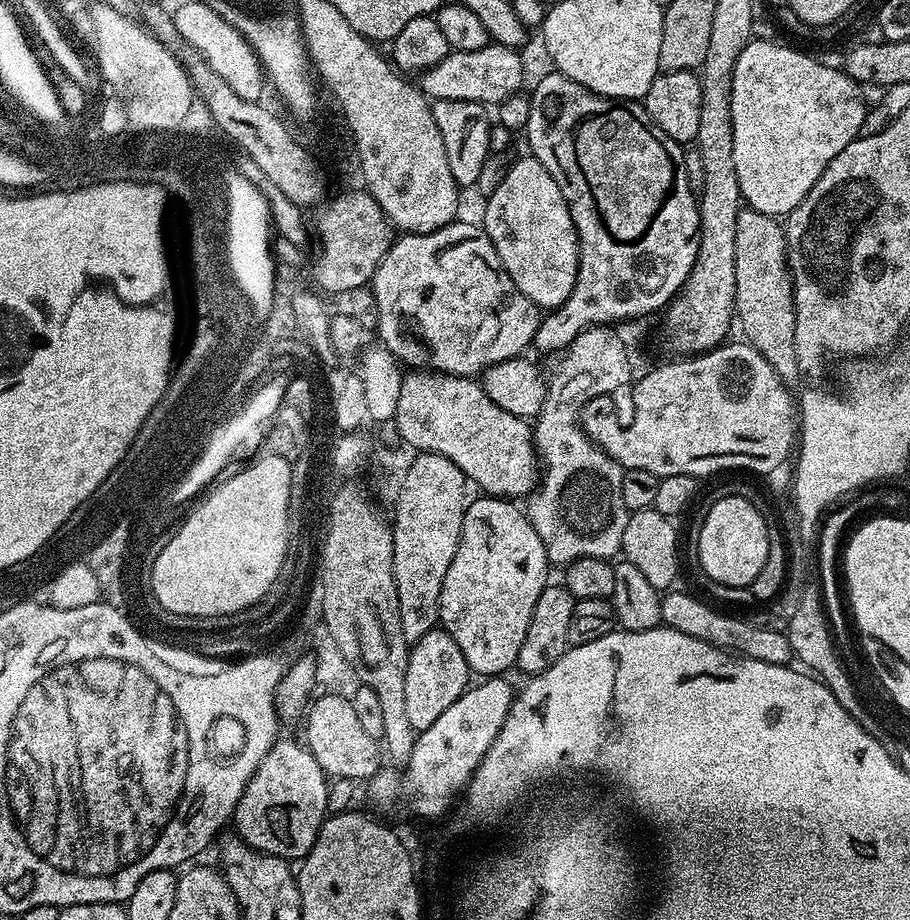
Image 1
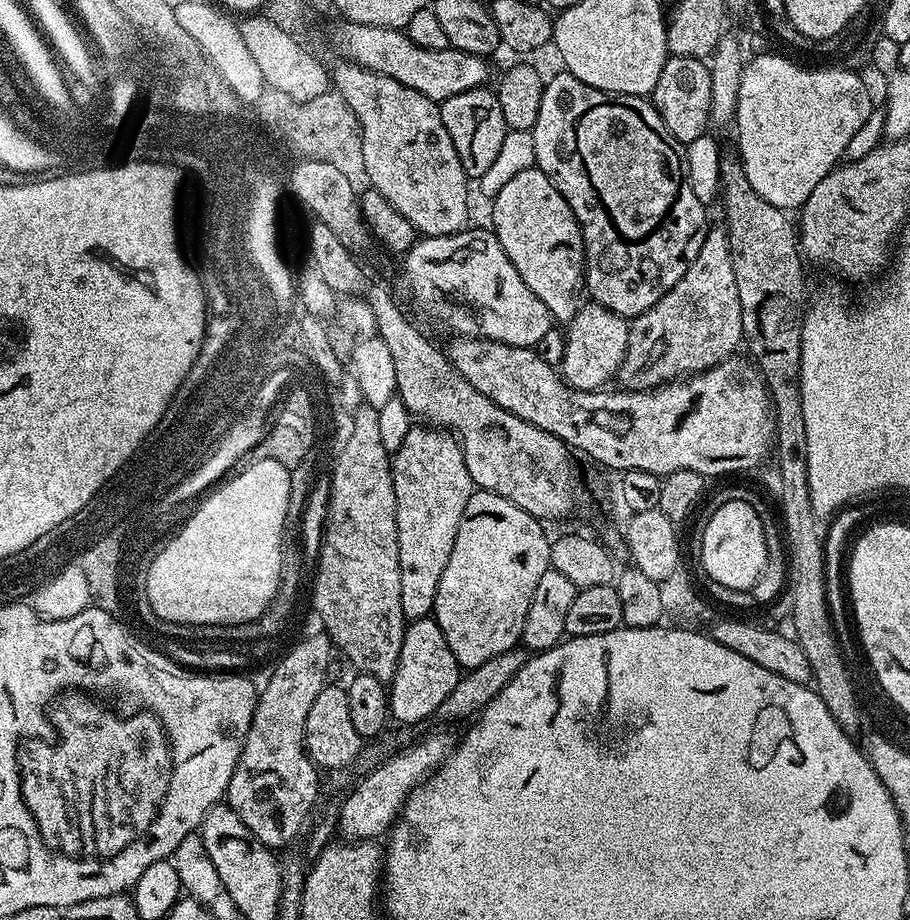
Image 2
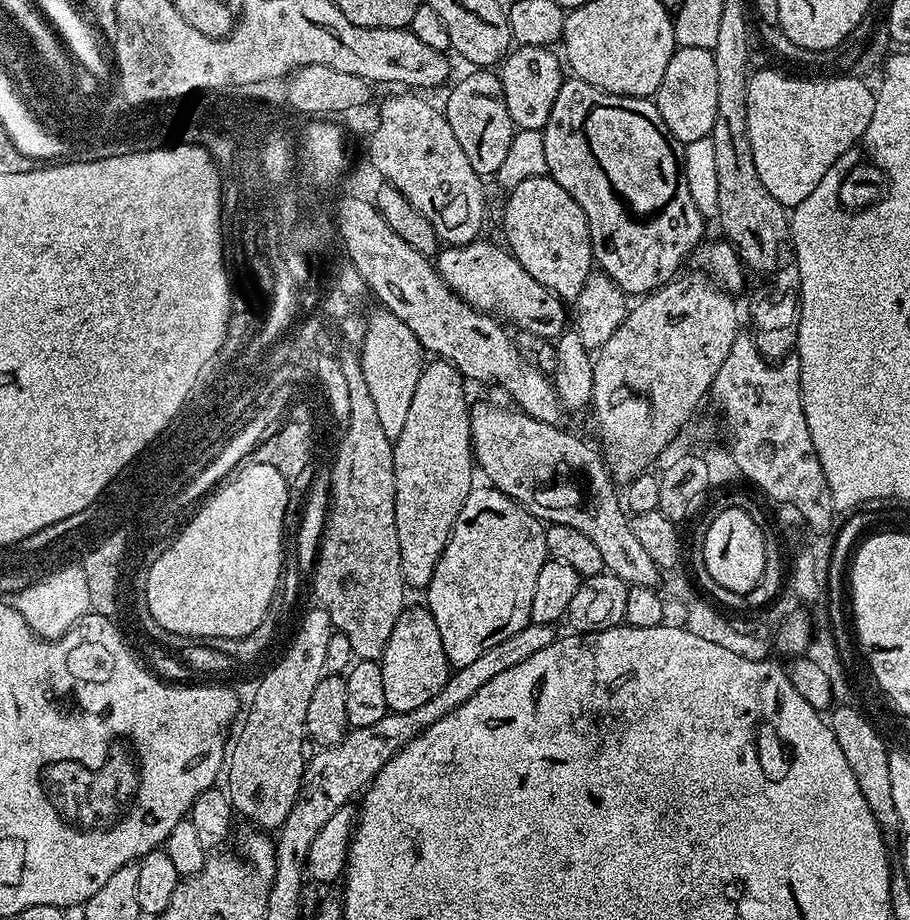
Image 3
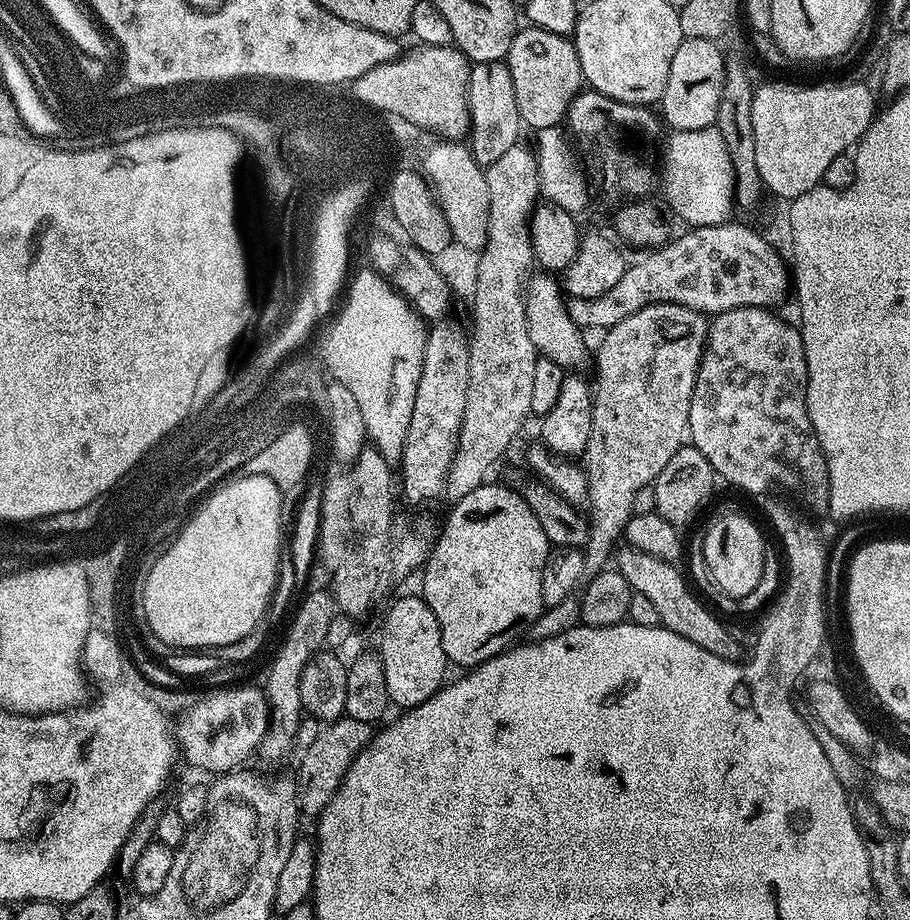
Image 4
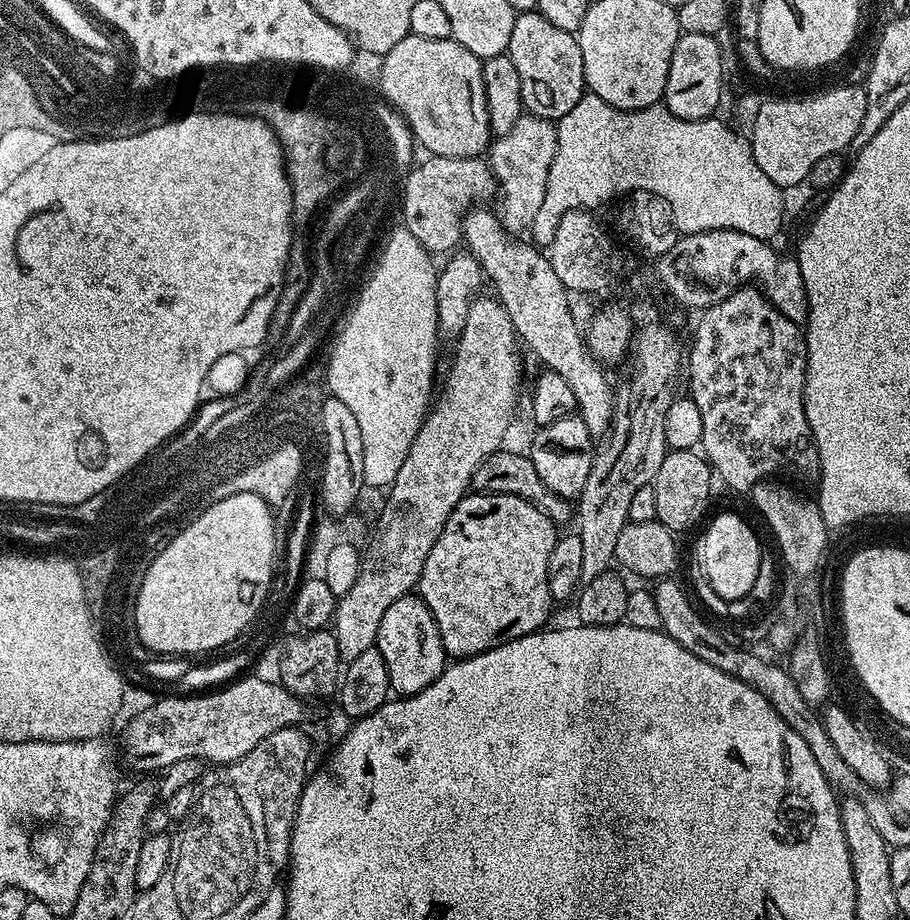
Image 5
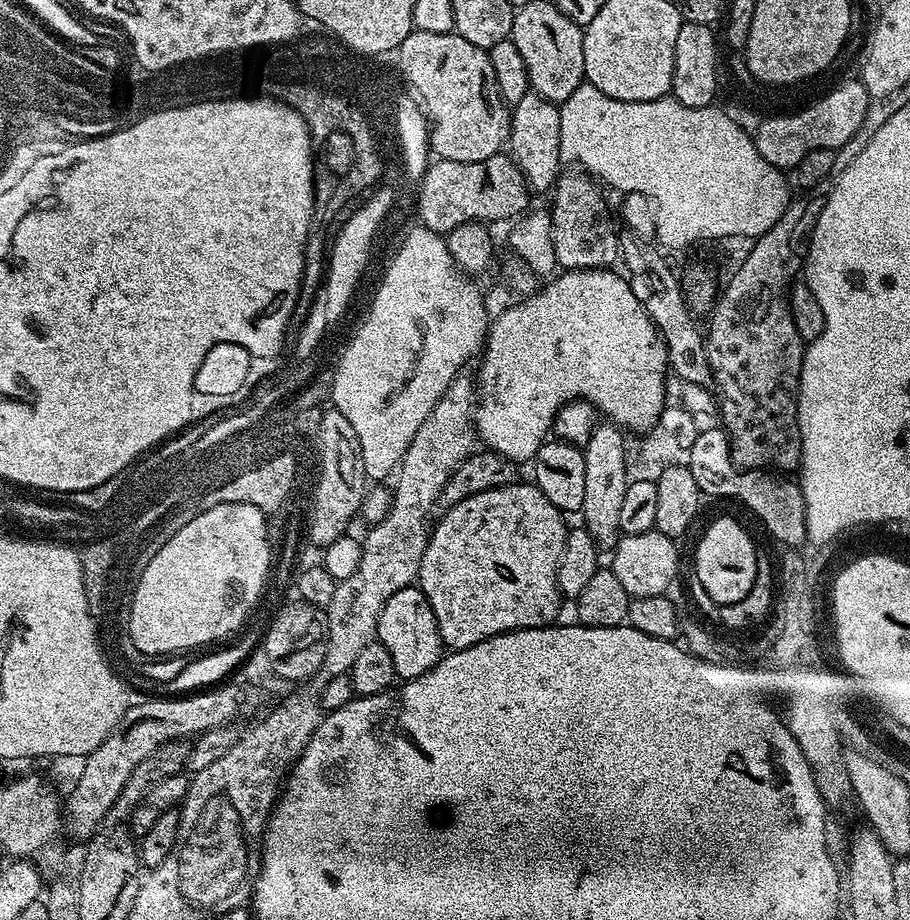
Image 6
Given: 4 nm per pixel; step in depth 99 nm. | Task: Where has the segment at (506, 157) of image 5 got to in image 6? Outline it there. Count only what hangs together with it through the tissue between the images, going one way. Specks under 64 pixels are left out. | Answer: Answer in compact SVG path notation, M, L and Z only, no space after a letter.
M529 90L526 98L522 98L522 102L518 102L511 109L511 128L507 147L510 149L512 159L520 168L524 181L533 193L551 193L562 175L562 169L560 169L562 167L560 158L561 134L562 122L560 121L559 107L539 96L537 92Z

